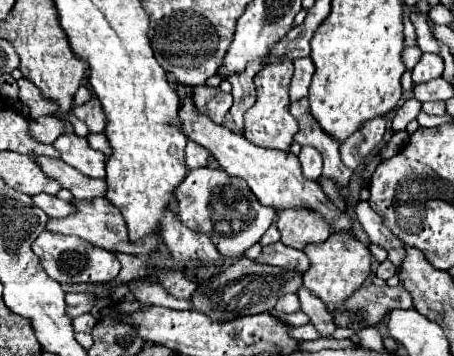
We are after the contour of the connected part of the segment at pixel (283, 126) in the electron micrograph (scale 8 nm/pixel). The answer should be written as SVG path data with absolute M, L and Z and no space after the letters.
M280 56L276 62L264 64L264 68L254 76L256 84L256 104L246 112L246 130L244 138L256 146L262 148L276 148L276 150L288 150L290 144L294 142L294 134L298 132L298 122L294 116L288 112L288 84L292 78L294 66L290 64L290 58Z

